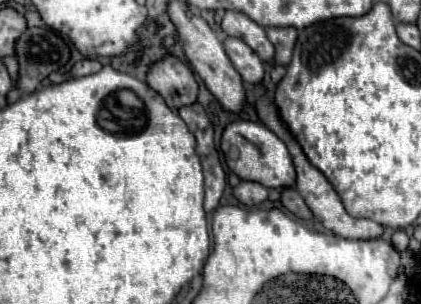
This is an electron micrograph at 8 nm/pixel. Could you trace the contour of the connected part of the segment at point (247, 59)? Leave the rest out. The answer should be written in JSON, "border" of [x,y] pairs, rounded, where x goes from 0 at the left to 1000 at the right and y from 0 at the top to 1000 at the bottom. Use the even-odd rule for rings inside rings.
{"border":[[[537,125],[532,158],[537,158],[537,178],[551,197],[556,224],[580,257],[580,270],[594,270],[594,276],[622,270],[622,257],[627,257],[622,197],[613,191],[613,178],[603,178],[603,164],[594,164],[594,151],[584,151],[584,138],[575,138],[565,125]]]}

